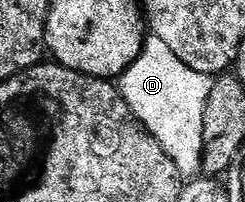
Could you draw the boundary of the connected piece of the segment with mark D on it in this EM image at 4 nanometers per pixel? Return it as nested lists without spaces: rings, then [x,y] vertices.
[[[148,35],[143,53],[117,80],[129,110],[161,142],[161,150],[177,162],[177,170],[184,178],[198,177],[203,170],[203,119],[211,82],[212,77],[185,66],[161,38],[153,35]]]

